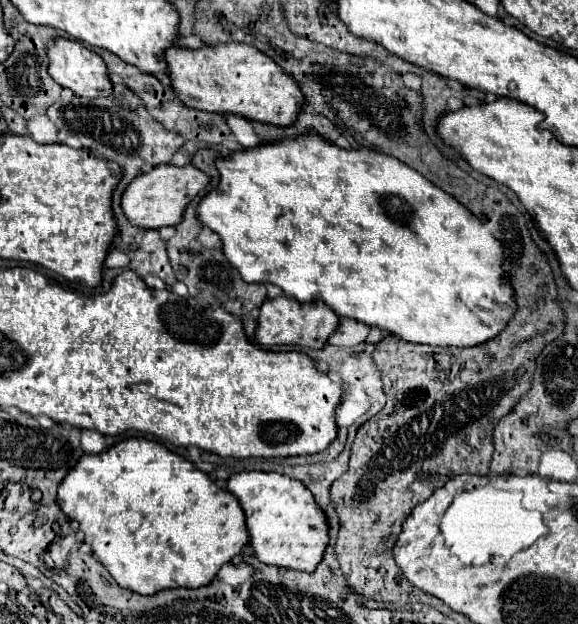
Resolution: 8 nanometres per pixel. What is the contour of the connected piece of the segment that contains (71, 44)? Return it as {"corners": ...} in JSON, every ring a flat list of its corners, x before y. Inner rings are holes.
{"corners":[[56,37,54,43,46,49,48,55,48,71,50,77,62,85,68,87,70,91,74,91,80,97,106,97,110,95,110,79,108,79,108,71,104,61,90,49,86,49,80,41,74,39,64,39,64,37]]}

